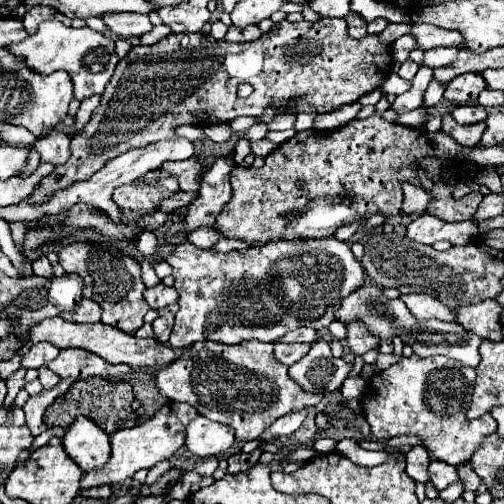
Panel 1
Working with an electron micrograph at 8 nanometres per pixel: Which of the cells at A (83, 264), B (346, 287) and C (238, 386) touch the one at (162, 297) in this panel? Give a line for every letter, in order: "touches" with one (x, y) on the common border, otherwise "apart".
A: touches (145, 298)
B: touches (177, 294)
C: apart

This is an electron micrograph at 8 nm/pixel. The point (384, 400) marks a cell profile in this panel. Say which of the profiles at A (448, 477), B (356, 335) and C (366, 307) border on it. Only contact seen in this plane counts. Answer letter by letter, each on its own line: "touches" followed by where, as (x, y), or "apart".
A: touches (446, 462)
B: apart
C: touches (445, 356)

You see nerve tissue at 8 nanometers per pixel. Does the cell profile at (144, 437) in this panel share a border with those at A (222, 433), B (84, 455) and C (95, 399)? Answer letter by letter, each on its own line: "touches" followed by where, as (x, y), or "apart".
A: touches (186, 427)
B: touches (108, 459)
C: touches (126, 427)

